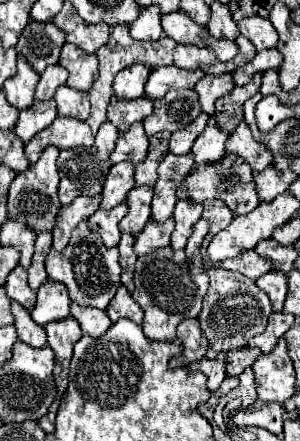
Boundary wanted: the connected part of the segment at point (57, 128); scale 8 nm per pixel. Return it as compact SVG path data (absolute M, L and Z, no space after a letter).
M57 117L47 129L39 131L27 143L25 155L33 165L33 163L37 163L41 151L47 145L55 145L59 149L69 149L69 147L77 147L77 145L91 145L91 143L93 143L93 133L85 121L71 119L71 117Z

